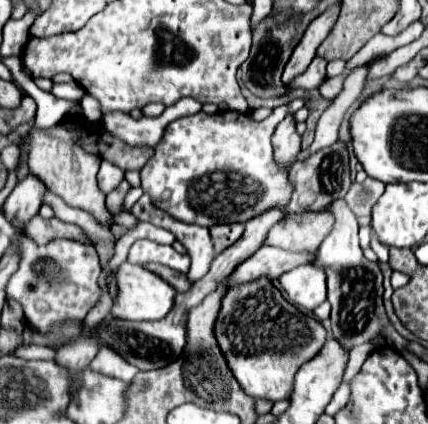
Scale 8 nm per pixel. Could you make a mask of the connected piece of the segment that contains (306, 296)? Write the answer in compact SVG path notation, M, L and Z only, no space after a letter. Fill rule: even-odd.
M299 265L279 277L286 298L302 313L310 313L327 299L325 271L317 265Z

